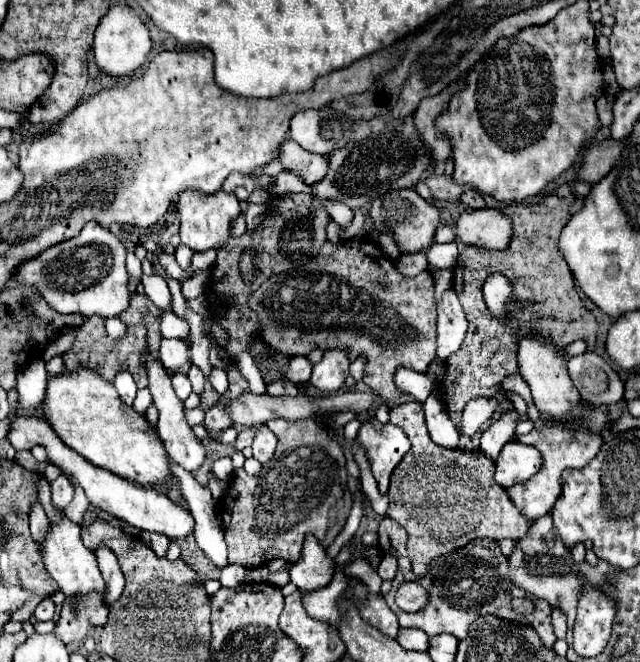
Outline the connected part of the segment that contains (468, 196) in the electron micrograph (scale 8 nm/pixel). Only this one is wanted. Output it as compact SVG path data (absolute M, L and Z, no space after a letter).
M467 190L467 192L461 196L461 200L467 204L467 208L473 208L473 210L475 210L475 208L487 208L483 196L477 194L475 190Z

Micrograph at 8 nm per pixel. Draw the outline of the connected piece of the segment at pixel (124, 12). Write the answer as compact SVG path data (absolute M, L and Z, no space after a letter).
M119 4L111 6L95 30L93 52L95 52L95 64L103 74L109 74L113 78L127 76L137 68L141 68L151 52L149 30L145 28L145 24L131 6L119 6Z

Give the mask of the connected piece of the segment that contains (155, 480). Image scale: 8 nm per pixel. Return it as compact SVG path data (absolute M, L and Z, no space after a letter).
M77 366L73 372L49 376L41 412L55 434L91 464L141 486L159 486L171 480L167 452L157 432L141 414L121 402L115 386L103 380L99 372Z

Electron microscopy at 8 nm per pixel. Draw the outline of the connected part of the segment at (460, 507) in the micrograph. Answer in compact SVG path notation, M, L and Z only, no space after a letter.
M407 402L393 406L389 412L389 422L403 428L403 432L411 440L411 450L409 454L397 464L397 468L391 474L391 488L389 488L389 508L387 516L397 520L405 530L409 532L407 540L407 554L413 564L415 576L425 576L433 558L441 558L443 554L449 554L451 550L463 548L465 544L477 540L477 538L491 538L491 540L519 540L527 534L529 520L525 520L519 510L513 506L513 502L507 496L507 490L501 488L493 480L493 470L495 464L483 456L483 452L465 452L465 450L451 450L451 448L441 448L437 446L425 426L425 416L421 410L419 402Z

